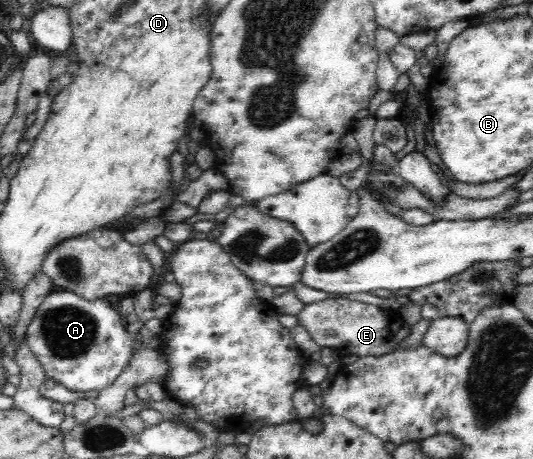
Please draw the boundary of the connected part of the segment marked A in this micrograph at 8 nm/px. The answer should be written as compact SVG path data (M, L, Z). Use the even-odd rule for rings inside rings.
M54 290L36 311L31 325L27 328L25 339L28 347L38 357L44 367L46 377L61 383L71 392L102 392L110 387L127 366L132 353L132 334L126 331L127 323L118 313L115 305L106 299L86 301L70 292Z

